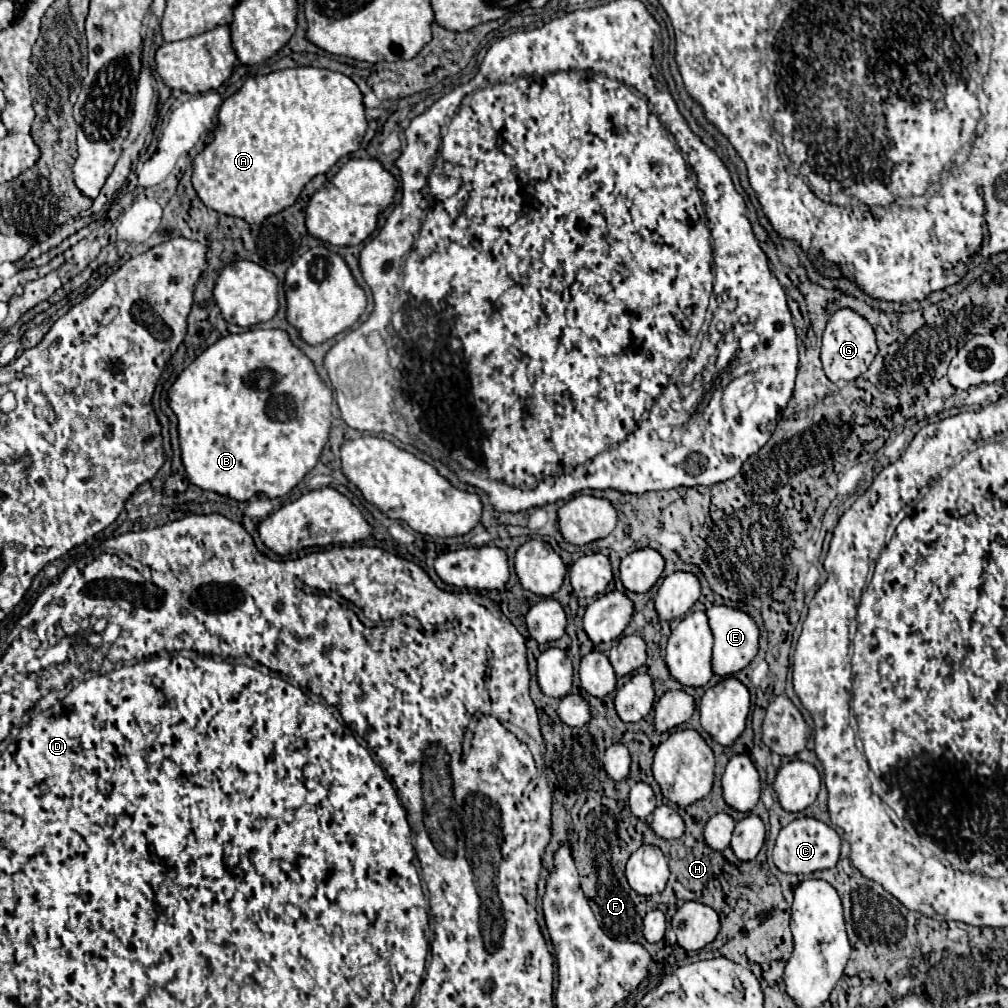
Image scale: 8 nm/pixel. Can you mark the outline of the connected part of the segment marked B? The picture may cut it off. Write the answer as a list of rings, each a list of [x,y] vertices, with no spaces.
[[[249,330],[229,334],[201,352],[177,376],[167,392],[167,402],[177,416],[181,460],[189,482],[201,490],[247,502],[257,494],[279,498],[313,470],[329,438],[333,392],[283,330]]]

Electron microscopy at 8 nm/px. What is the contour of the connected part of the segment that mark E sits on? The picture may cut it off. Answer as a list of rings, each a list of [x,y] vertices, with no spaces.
[[[713,606],[707,610],[707,618],[709,618],[709,628],[713,632],[715,644],[713,644],[713,674],[725,678],[725,676],[733,676],[739,670],[743,670],[757,654],[759,648],[759,630],[755,626],[755,622],[739,610],[727,608],[727,606]]]

